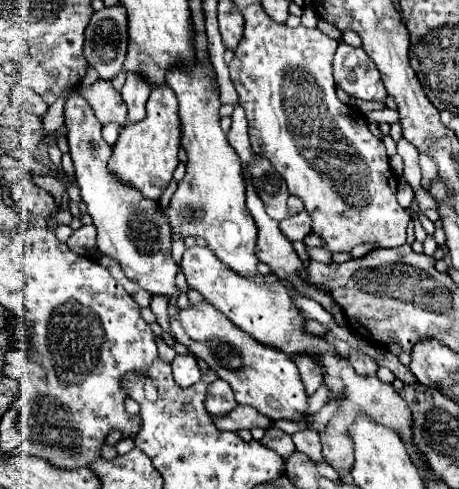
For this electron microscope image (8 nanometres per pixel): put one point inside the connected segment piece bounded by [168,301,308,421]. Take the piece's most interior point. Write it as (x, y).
(260, 376)

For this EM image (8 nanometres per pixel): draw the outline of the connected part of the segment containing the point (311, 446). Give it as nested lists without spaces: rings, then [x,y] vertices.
[[[304,429],[304,431],[294,433],[292,439],[294,439],[296,449],[304,451],[304,453],[314,461],[314,463],[324,461],[324,459],[322,459],[322,451],[320,451],[320,439],[318,439],[318,433],[316,433],[316,431]]]

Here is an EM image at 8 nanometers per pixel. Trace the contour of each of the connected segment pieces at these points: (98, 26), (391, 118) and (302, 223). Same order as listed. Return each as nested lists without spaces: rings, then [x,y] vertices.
[[[122,5],[96,11],[86,27],[84,57],[104,81],[112,81],[126,59],[128,19]]]
[[[390,108],[374,110],[365,114],[365,119],[369,124],[376,123],[377,125],[380,123],[392,124],[394,122],[397,122],[398,118],[398,112]]]
[[[300,213],[280,221],[280,231],[290,239],[290,241],[302,241],[310,233],[310,219],[308,213]]]

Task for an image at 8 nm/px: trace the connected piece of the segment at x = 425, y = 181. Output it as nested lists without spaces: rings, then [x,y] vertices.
[[[420,155],[420,167],[422,167],[422,181],[420,185],[429,191],[430,185],[436,181],[436,163],[432,163],[432,159],[428,159],[428,155]]]

